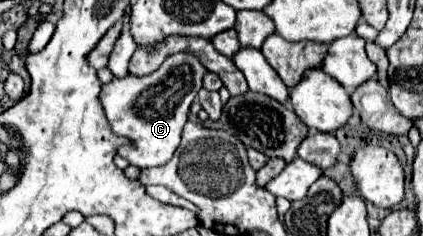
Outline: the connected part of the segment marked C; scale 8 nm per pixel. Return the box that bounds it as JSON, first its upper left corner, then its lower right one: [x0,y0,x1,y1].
[99,52,207,168]

